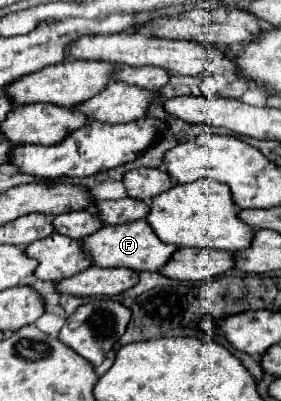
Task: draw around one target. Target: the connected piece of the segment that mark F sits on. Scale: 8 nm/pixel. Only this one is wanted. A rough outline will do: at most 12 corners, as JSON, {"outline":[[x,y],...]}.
{"outline":[[145,221],[83,241],[99,267],[159,271],[179,249]]}

